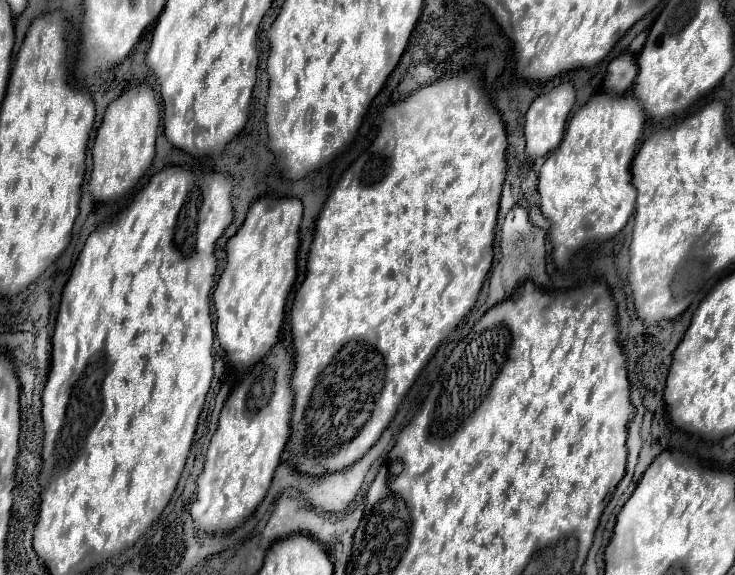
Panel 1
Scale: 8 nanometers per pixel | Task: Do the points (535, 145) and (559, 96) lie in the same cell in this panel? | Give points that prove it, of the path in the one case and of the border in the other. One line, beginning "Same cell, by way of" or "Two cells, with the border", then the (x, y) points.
Same cell, by way of (555, 108)

